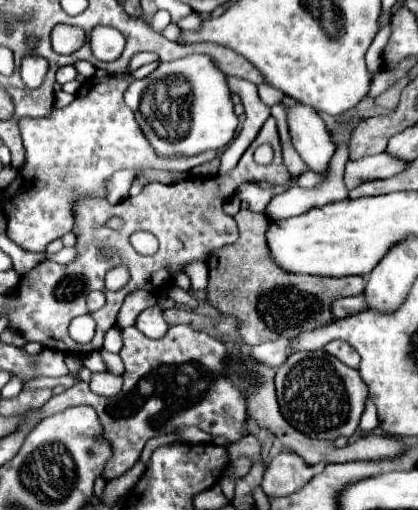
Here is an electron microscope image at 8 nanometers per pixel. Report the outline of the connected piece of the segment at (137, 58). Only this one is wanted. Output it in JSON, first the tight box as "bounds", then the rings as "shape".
{"bounds":[127,53,159,73],"shape":[[[137,53],[137,55],[133,55],[133,57],[131,57],[127,71],[129,71],[129,73],[133,73],[133,71],[135,71],[135,69],[139,69],[141,65],[145,65],[145,63],[153,63],[153,61],[159,61],[157,53]]]}

